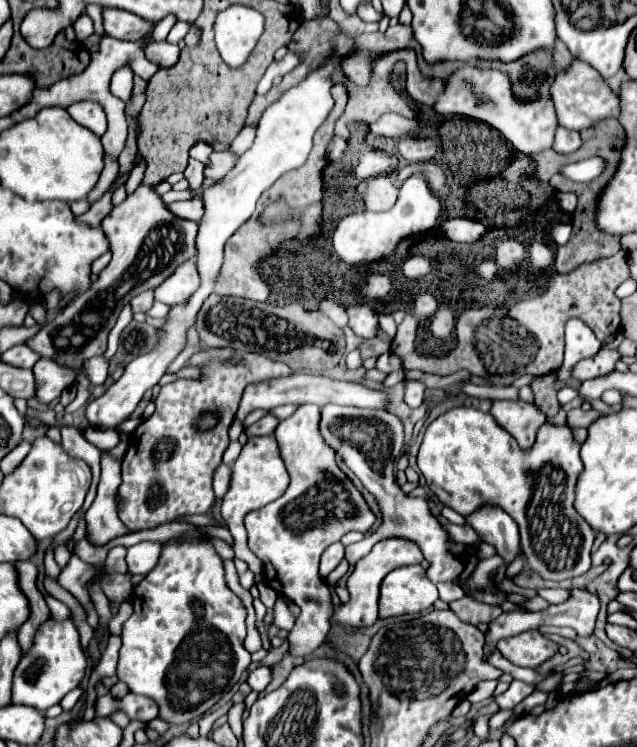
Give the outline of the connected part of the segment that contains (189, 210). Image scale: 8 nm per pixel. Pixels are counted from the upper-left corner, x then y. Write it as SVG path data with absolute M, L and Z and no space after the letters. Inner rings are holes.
M191 199L191 201L179 201L179 203L171 203L167 205L171 209L171 213L175 213L177 217L183 219L193 219L199 221L203 217L203 199Z

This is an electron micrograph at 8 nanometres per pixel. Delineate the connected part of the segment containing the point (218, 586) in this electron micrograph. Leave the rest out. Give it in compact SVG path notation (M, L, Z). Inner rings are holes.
M163 543L159 563L133 589L131 603L135 611L123 623L123 645L119 651L117 677L127 683L133 693L151 697L161 709L159 717L169 725L181 725L201 717L221 699L221 693L227 693L241 679L241 673L251 665L251 655L243 647L245 609L227 589L223 561L209 543Z

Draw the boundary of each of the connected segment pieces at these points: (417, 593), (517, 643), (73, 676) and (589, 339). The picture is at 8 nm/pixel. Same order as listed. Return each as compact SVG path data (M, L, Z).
M421 565L399 567L383 579L379 597L379 617L397 617L407 613L419 613L439 599L437 587L427 579Z
M523 631L519 635L501 639L497 649L517 667L537 667L545 659L549 659L559 647L557 643L545 639L537 631Z
M49 619L39 627L31 651L19 661L15 669L11 703L31 705L43 713L51 705L57 705L71 689L75 689L81 683L85 675L85 667L87 667L87 657L81 649L79 633L73 621L71 619L67 621Z
M569 319L567 327L565 327L565 361L563 361L563 369L557 377L569 379L571 367L575 363L579 363L581 359L595 357L599 353L599 349L601 349L601 345L599 345L599 339L595 337L595 333L579 319Z

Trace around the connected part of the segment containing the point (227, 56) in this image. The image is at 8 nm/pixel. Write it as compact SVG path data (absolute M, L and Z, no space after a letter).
M231 5L223 9L215 23L215 45L221 59L229 67L241 67L247 63L251 49L259 43L265 27L265 17L247 5Z

